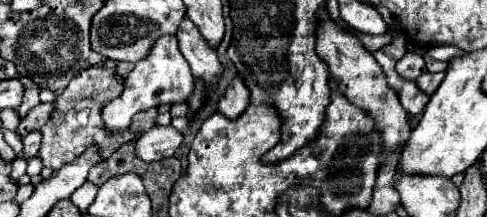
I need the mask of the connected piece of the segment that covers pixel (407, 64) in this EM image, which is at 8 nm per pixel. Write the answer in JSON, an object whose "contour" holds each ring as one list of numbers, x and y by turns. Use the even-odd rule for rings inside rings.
{"contour":[[406,53,398,65,396,65,396,71,402,79,408,79,408,81,416,81,424,71,426,71,426,65,424,65,424,59,422,55,418,53]]}

